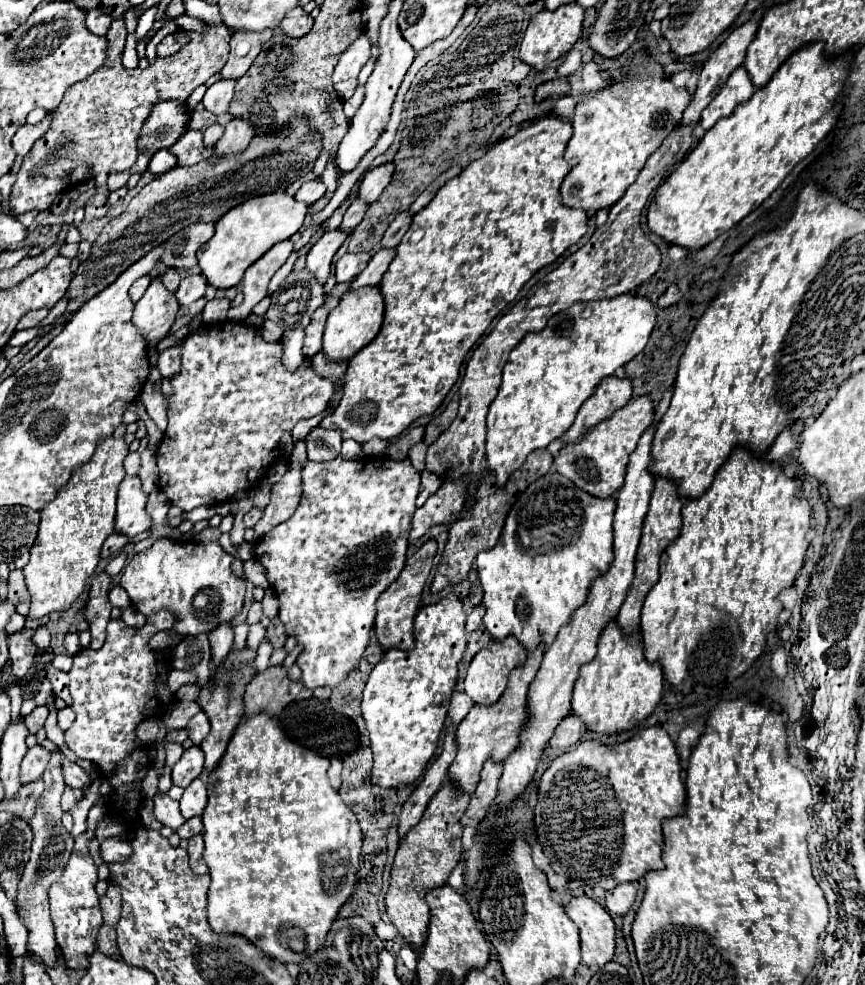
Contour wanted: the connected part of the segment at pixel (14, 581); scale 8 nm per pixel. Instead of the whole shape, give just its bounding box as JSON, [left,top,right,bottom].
[9,569,29,613]

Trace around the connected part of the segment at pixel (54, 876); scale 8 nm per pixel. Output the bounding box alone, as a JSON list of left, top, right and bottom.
[13,751,73,969]

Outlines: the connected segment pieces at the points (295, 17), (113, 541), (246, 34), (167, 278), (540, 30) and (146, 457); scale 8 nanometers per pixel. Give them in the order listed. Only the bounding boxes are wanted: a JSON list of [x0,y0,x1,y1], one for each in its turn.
[[281,7,313,37],[101,533,127,557],[221,29,273,77],[161,269,181,291],[519,5,585,69],[138,447,158,495]]

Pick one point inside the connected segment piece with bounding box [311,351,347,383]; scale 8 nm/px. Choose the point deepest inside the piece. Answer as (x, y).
(336, 370)

